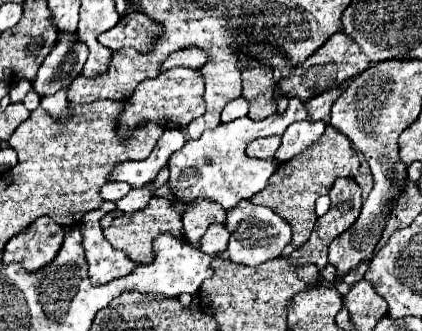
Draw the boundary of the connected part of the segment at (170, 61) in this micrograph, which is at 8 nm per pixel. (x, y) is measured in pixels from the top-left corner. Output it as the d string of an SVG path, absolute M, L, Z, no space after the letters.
M184 47L180 51L174 51L170 53L170 57L162 63L162 71L166 69L172 69L174 65L182 65L182 67L188 67L188 69L200 69L204 67L208 61L208 55L206 51L198 49L198 47Z

